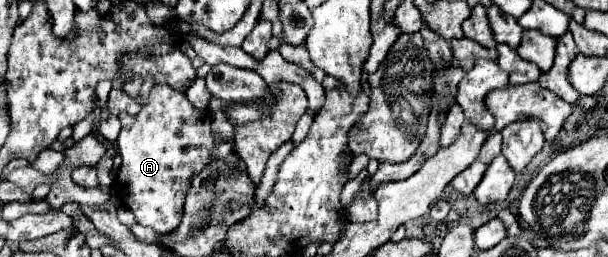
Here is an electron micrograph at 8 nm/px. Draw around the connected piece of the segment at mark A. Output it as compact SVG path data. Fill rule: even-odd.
M156 84L142 110L134 116L120 114L120 122L122 130L116 144L122 166L116 174L116 198L134 212L138 224L150 226L158 234L168 234L180 224L192 176L198 176L214 160L222 160L230 170L236 170L232 140L216 142L210 128L210 114L198 110L186 94L166 84Z

